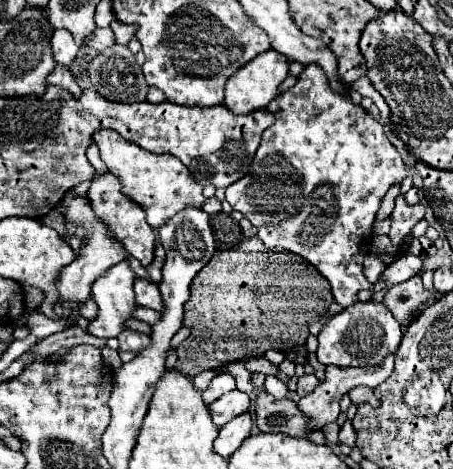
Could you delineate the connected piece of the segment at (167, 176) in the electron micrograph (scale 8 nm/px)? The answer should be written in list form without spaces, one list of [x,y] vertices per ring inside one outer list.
[[[97,130],[93,134],[93,142],[97,144],[101,160],[105,162],[109,172],[121,180],[121,192],[145,210],[151,228],[163,226],[169,218],[173,218],[189,204],[199,208],[205,202],[201,194],[203,186],[193,180],[185,164],[181,164],[175,156],[147,152],[137,144],[121,138],[115,130]]]

